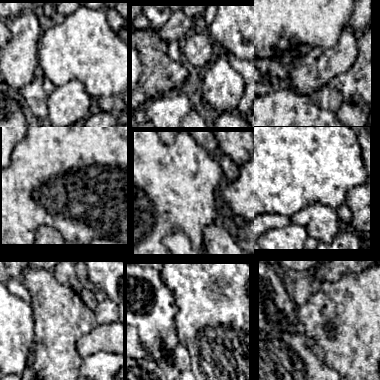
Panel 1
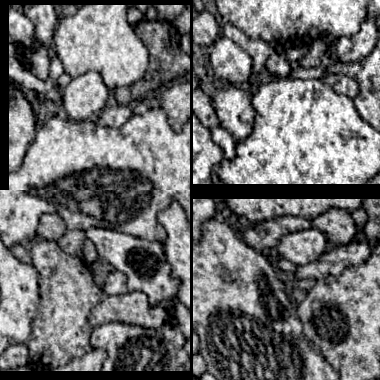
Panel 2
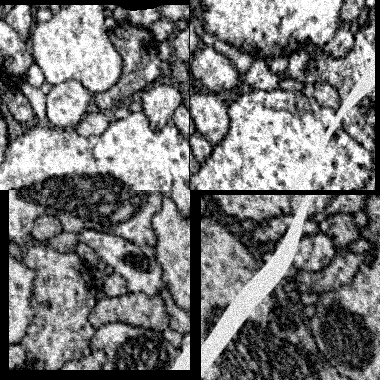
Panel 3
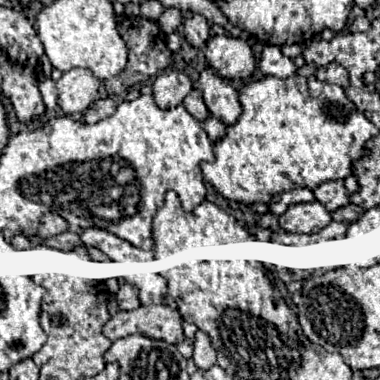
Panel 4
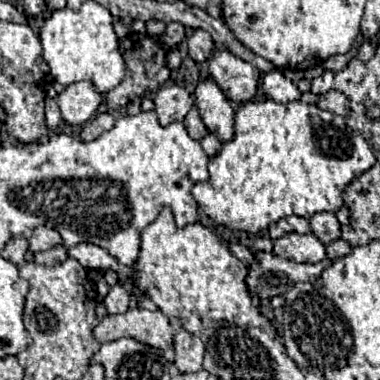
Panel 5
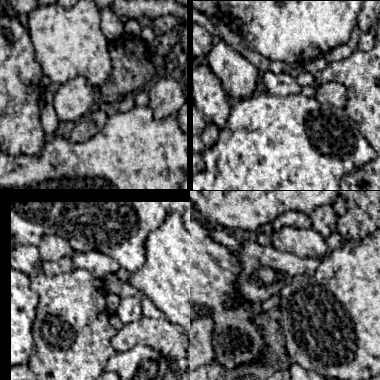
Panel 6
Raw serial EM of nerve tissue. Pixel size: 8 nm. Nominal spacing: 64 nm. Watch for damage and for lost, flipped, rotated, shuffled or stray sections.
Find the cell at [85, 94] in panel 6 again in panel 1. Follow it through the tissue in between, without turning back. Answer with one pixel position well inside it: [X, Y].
[69, 104]

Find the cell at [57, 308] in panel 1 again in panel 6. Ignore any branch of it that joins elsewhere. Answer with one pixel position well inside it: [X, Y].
[73, 339]

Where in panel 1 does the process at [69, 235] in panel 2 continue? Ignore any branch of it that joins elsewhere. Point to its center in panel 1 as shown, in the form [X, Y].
[66, 272]

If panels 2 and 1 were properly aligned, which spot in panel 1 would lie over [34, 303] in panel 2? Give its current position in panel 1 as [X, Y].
[27, 331]

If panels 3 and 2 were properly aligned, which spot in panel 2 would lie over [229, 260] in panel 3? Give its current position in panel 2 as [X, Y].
[234, 262]

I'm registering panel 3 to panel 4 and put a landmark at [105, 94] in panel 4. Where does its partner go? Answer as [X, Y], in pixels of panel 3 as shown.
[97, 108]

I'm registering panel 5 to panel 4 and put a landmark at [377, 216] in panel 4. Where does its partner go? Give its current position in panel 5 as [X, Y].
[371, 253]

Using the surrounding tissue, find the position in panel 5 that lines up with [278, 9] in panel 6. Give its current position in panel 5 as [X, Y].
[281, 15]

